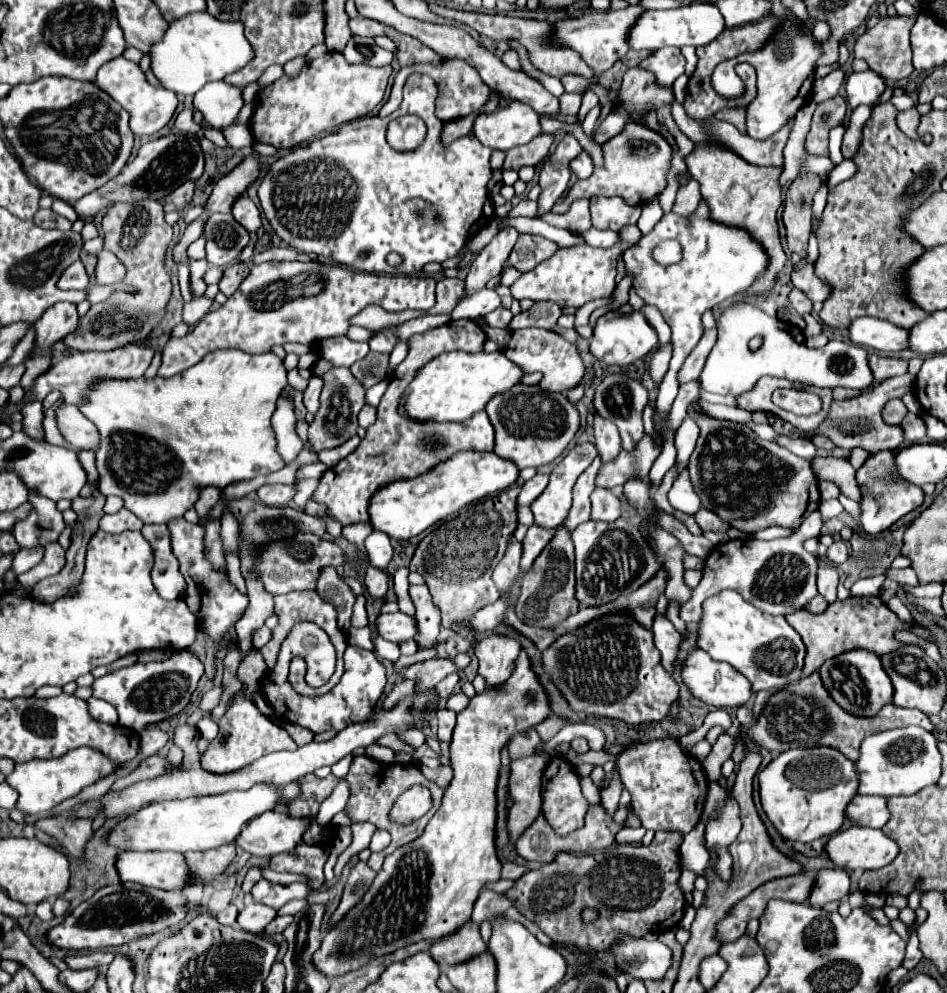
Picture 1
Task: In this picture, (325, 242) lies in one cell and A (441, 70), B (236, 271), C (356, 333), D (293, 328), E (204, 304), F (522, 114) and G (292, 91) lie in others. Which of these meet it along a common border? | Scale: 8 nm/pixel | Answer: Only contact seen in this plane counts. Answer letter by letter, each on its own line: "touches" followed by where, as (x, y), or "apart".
A: touches (403, 95)
B: apart
C: apart
D: touches (368, 271)
E: apart
F: touches (480, 141)
G: touches (330, 130)

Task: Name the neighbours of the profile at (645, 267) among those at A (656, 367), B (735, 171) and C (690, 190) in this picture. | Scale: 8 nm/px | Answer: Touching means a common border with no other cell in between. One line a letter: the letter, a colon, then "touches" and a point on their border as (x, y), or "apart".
A: touches (669, 362)
B: touches (750, 232)
C: touches (687, 214)

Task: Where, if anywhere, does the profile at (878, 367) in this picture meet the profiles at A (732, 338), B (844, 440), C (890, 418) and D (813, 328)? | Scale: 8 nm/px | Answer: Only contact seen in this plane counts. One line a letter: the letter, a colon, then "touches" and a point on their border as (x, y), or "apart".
A: touches (870, 367)
B: touches (892, 376)
C: apart
D: apart

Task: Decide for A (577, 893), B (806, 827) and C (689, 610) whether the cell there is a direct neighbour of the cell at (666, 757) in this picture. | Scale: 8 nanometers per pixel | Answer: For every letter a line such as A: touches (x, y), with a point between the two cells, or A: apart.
A: touches (670, 830)
B: apart
C: apart

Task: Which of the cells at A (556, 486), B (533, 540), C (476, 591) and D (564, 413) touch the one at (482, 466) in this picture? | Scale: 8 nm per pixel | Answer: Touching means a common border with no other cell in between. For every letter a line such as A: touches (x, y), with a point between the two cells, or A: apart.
A: apart
B: apart
C: touches (474, 501)
D: touches (506, 459)

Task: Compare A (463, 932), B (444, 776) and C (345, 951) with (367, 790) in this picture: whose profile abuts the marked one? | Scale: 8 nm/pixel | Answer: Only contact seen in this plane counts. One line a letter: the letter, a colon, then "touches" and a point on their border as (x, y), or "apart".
A: apart
B: touches (429, 778)
C: touches (407, 842)

